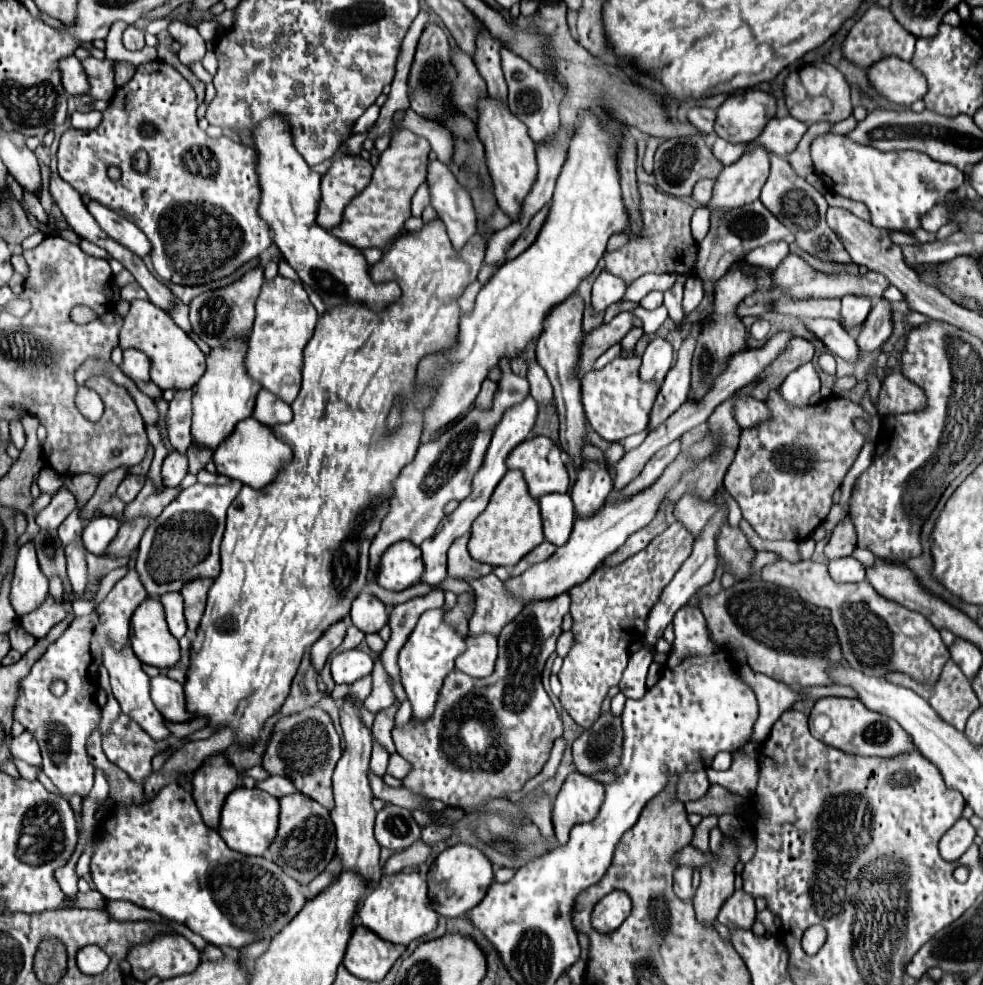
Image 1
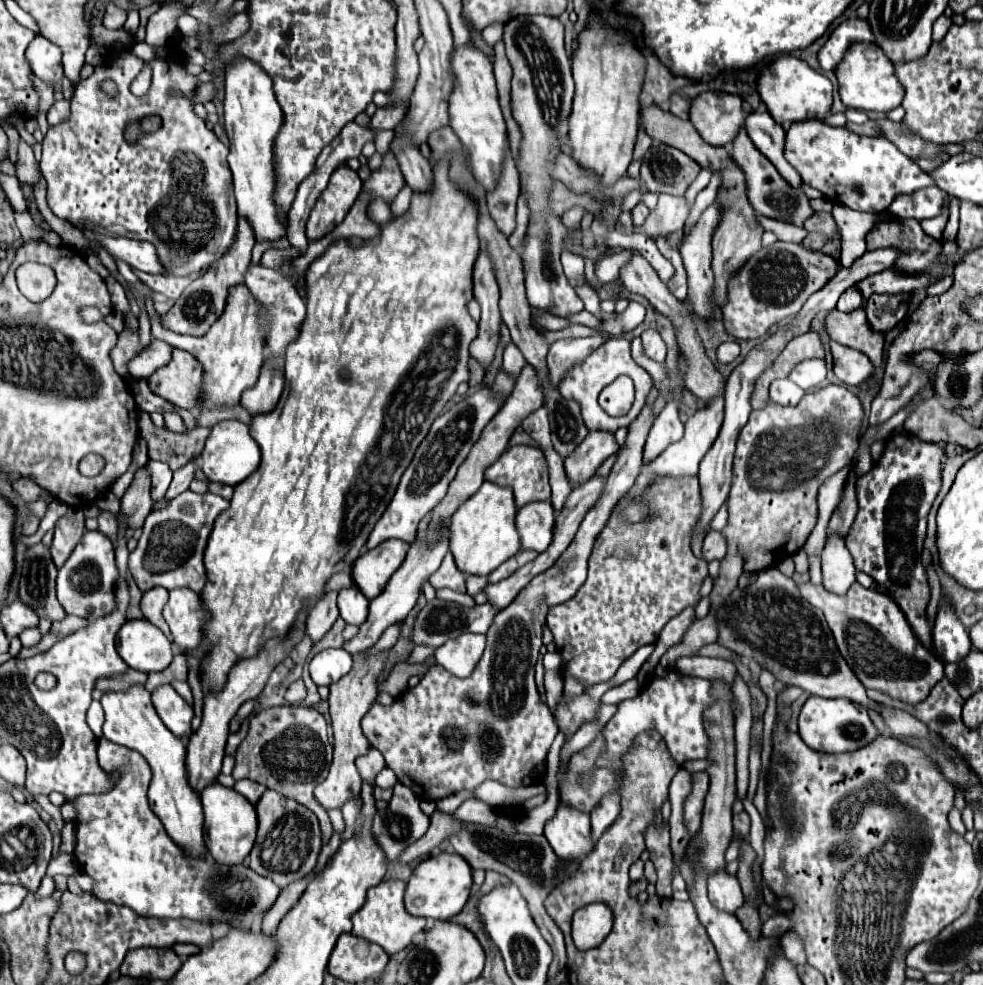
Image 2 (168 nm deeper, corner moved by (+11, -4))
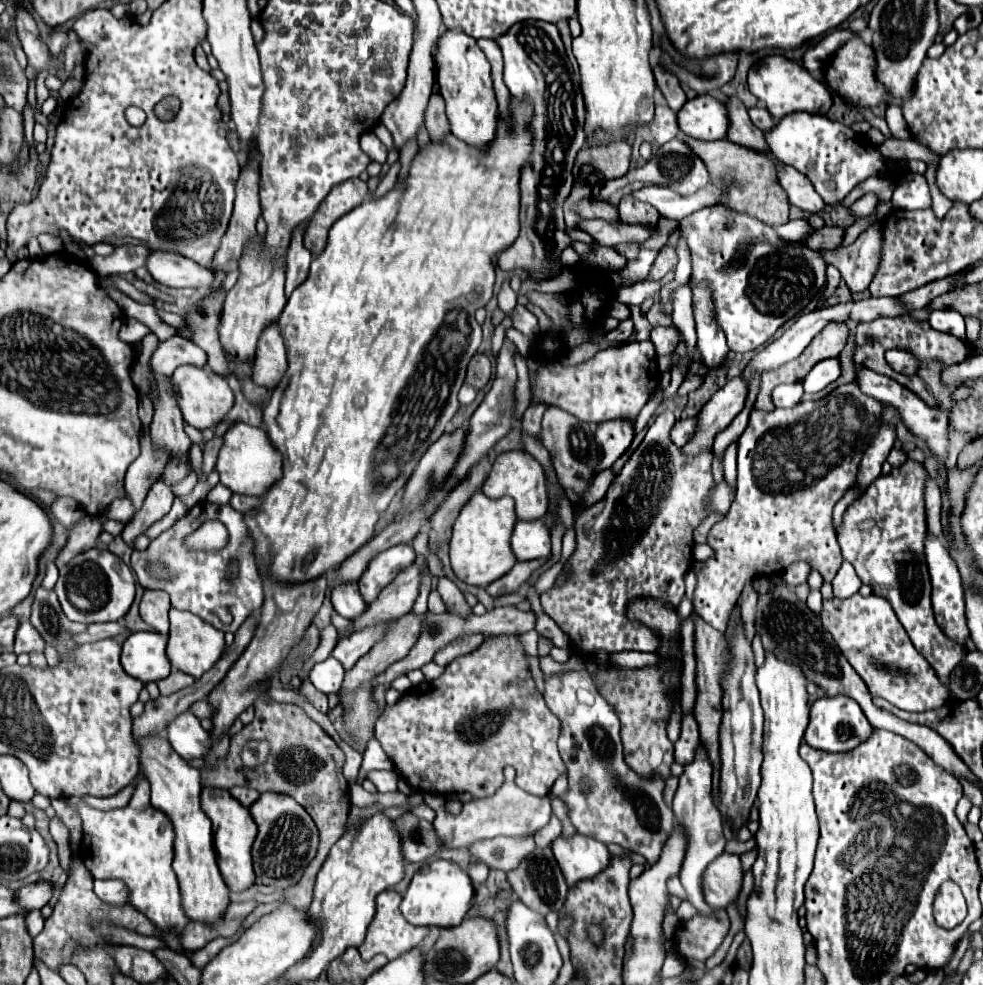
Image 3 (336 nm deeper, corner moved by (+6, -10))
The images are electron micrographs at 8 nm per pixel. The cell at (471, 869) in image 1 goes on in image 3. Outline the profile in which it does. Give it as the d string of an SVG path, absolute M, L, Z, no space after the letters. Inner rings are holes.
M433 860L421 866L421 870L413 876L403 902L401 902L401 912L407 922L415 926L457 926L463 922L465 914L469 912L473 904L473 882L467 872L463 872L455 862L451 860Z

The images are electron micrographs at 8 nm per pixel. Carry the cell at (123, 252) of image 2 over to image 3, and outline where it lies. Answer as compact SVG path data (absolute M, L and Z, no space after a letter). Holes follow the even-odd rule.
M149 252L145 268L153 280L171 288L209 288L215 282L211 266L199 266L197 262L173 252Z

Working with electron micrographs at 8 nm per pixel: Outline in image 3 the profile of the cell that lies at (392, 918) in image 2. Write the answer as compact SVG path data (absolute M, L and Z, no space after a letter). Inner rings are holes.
M385 890L377 896L377 912L375 912L375 916L367 928L367 938L359 946L363 960L371 960L375 954L385 954L389 960L395 960L401 954L413 950L429 934L427 926L409 924L401 914L399 904L401 904L401 894L397 894L395 890Z

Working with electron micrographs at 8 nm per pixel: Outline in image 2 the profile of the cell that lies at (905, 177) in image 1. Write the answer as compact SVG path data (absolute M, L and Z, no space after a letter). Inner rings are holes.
M820 118L792 122L786 128L784 156L800 172L804 184L820 190L830 202L834 202L836 194L836 202L862 212L882 212L900 192L932 186L932 178L886 138L858 136L844 126L830 126Z

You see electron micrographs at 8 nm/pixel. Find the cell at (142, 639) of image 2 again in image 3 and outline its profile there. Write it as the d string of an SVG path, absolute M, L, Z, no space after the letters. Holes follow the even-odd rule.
M133 632L121 650L123 670L141 682L157 682L169 676L167 640L159 632Z

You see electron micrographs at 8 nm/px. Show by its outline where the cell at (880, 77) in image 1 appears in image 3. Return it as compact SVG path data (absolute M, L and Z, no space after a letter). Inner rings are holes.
M859 36L845 42L837 54L831 58L827 70L825 70L827 84L847 102L853 102L861 108L873 108L879 104L889 104L889 92L885 86L877 82L877 64L875 64L875 52L871 46L867 46Z

